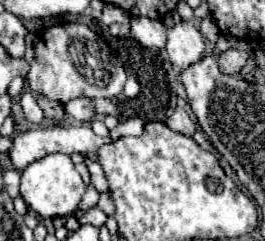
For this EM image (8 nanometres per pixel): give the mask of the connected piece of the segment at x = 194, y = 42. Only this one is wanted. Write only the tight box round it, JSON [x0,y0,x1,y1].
[165,20,205,68]

